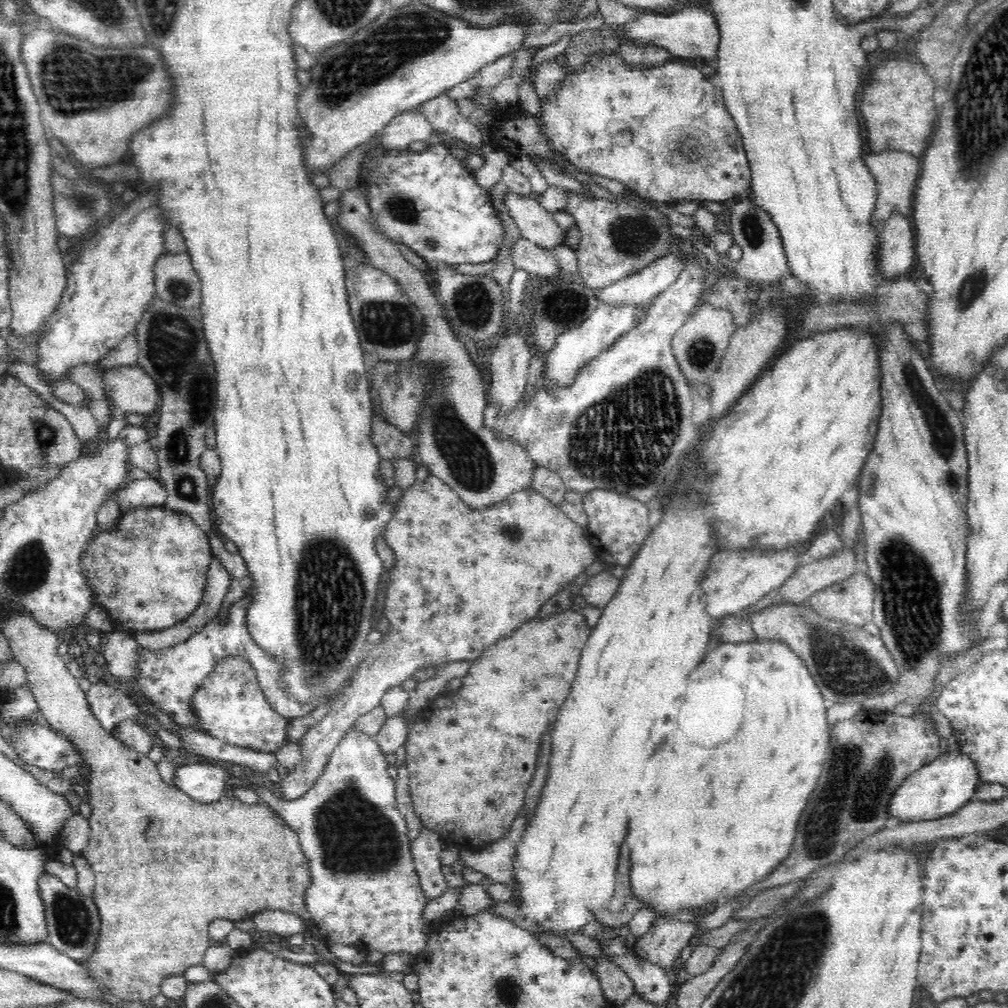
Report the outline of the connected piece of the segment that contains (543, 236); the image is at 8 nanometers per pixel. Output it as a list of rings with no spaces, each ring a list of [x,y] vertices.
[[[508,191],[504,204],[524,239],[548,250],[567,246],[566,232],[554,220],[553,213],[534,197],[522,197]]]

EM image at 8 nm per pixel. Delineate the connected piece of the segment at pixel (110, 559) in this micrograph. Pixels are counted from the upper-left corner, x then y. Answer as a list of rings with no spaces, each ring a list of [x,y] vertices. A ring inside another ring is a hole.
[[[165,505],[157,507],[141,506],[121,512],[117,523],[111,529],[104,529],[102,525],[98,525],[95,528],[93,539],[87,540],[85,547],[80,551],[78,564],[80,573],[86,579],[85,583],[91,592],[91,596],[93,596],[93,606],[98,606],[98,608],[102,608],[106,612],[106,616],[108,616],[114,630],[115,628],[122,628],[122,632],[151,633],[182,622],[198,606],[205,589],[211,556],[209,536],[204,529],[200,528],[192,520],[191,516],[183,512],[170,510]]]

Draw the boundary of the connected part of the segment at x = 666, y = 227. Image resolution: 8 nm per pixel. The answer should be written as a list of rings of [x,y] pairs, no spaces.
[[[566,191],[570,200],[564,212],[573,216],[573,224],[580,231],[580,242],[574,250],[578,260],[577,278],[595,292],[642,270],[645,264],[672,249],[674,236],[670,231],[670,219],[658,211],[650,199],[638,202],[622,196],[619,202],[596,197],[587,200]]]

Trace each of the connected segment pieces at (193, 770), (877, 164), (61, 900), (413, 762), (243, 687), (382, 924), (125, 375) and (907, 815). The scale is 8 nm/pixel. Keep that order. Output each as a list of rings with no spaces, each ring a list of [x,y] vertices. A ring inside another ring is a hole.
[[[189,764],[176,766],[172,784],[202,804],[215,802],[224,796],[229,783],[230,772],[222,764]]]
[[[900,151],[867,153],[863,158],[864,166],[873,178],[876,191],[876,202],[869,216],[869,226],[879,230],[892,215],[900,215],[908,222],[914,222],[913,196],[919,177],[919,161]]]
[[[46,871],[39,873],[37,885],[45,906],[48,943],[61,955],[75,960],[80,966],[86,966],[96,954],[100,938],[101,919],[95,900],[80,893],[76,887],[66,886],[58,876]]]
[[[566,609],[555,613],[550,613],[545,617],[531,617],[522,626],[514,629],[509,635],[504,635],[490,646],[484,648],[480,656],[471,661],[466,676],[463,676],[462,686],[460,690],[454,694],[452,704],[448,708],[444,708],[444,714],[436,714],[436,718],[422,718],[422,713],[417,715],[417,720],[408,731],[408,737],[404,743],[405,760],[402,769],[403,776],[408,780],[410,788],[410,799],[414,813],[422,822],[426,829],[435,832],[439,838],[446,844],[453,842],[458,851],[476,849],[485,847],[494,842],[498,842],[500,838],[504,838],[505,834],[510,830],[511,824],[518,817],[518,812],[523,807],[526,792],[531,786],[534,772],[537,771],[536,764],[538,760],[538,752],[542,748],[542,736],[553,732],[554,723],[562,706],[563,700],[566,698],[571,684],[573,683],[581,650],[586,644],[587,636],[590,634],[592,627],[586,621],[586,615],[578,610]]]
[[[226,656],[214,666],[194,694],[194,707],[200,713],[206,733],[234,746],[273,753],[287,738],[287,721],[276,715],[266,702],[252,661],[241,657]]]
[[[355,722],[350,725],[342,738],[338,741],[322,776],[314,781],[314,786],[306,792],[304,796],[296,798],[296,800],[284,800],[284,798],[276,798],[269,791],[256,788],[256,793],[268,804],[279,816],[282,816],[288,825],[294,829],[300,836],[301,849],[305,856],[310,859],[310,888],[306,890],[306,905],[308,905],[309,921],[311,929],[316,933],[316,938],[330,946],[332,944],[347,944],[354,946],[356,949],[369,951],[377,950],[384,954],[390,951],[408,951],[415,955],[420,952],[427,943],[427,936],[423,934],[424,919],[423,912],[428,904],[422,892],[417,872],[415,871],[414,861],[410,855],[410,844],[412,841],[408,838],[408,827],[406,821],[396,808],[396,782],[392,780],[387,772],[386,754],[382,752],[377,745],[375,737],[366,734],[358,727]]]
[[[138,365],[103,370],[102,382],[105,394],[120,412],[146,415],[162,402],[158,383]]]
[[[962,749],[940,753],[926,766],[904,780],[894,794],[889,805],[889,812],[899,822],[935,820],[954,814],[962,806],[974,800],[974,794],[982,783],[978,763],[974,757],[962,752]]]

